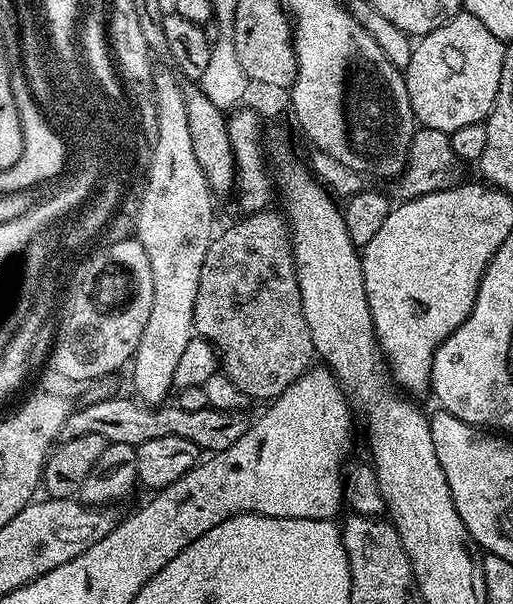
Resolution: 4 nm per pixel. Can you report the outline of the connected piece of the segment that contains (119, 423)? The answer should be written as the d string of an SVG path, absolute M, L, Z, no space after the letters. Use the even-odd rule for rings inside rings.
M110 397L82 408L75 408L68 415L60 430L59 438L62 441L73 440L74 437L82 437L87 433L96 433L109 443L130 444L140 446L154 437L186 437L188 441L194 441L201 452L215 453L230 449L242 433L246 433L250 419L244 416L243 410L219 411L217 407L209 406L206 409L182 409L179 405L148 406L138 402L135 398Z

